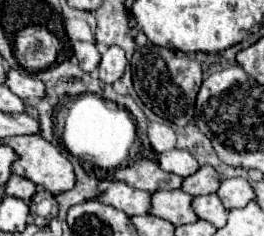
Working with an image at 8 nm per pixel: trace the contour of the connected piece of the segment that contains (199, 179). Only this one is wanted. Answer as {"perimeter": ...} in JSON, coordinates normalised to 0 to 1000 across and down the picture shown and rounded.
{"perimeter":[[[765,703],[742,737],[712,746],[689,780],[689,805],[727,831],[818,822],[826,797],[833,797],[833,737],[818,729],[811,703]]]}

